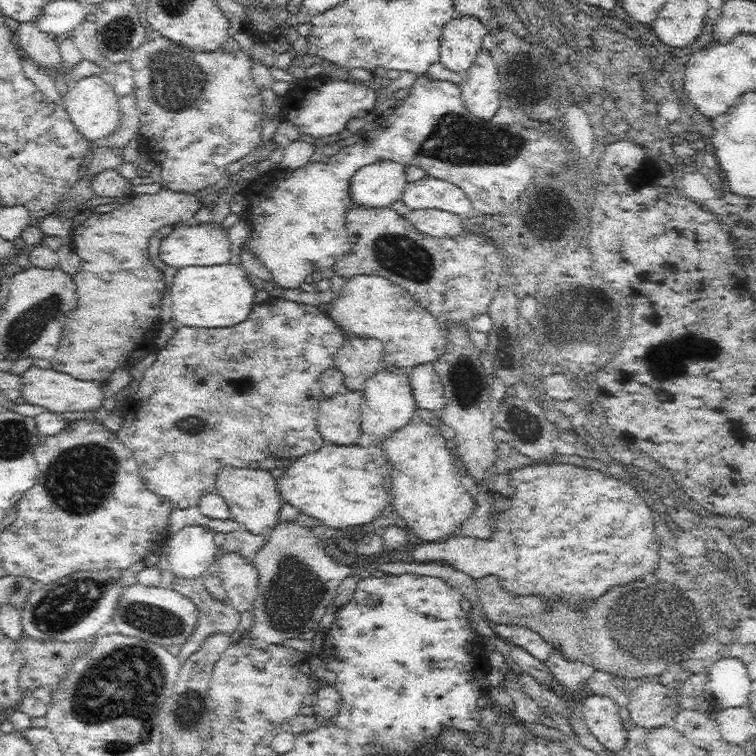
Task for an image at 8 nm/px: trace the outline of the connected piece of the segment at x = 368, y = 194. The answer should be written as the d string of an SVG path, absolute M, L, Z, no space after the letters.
M380 160L367 164L352 176L348 204L361 208L385 208L400 200L406 186L406 166Z

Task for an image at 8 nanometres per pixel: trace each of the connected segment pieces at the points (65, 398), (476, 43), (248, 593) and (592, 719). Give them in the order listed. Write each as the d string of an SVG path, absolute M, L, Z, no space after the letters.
M31 366L21 374L22 401L47 408L48 411L65 413L95 410L107 397L102 383L93 380L78 380L54 369L41 369Z
M455 16L442 29L440 62L459 74L466 74L475 61L482 37L488 34L485 23L475 16Z
M220 552L216 559L217 574L227 593L227 601L238 613L253 612L259 588L259 576L254 563L238 552Z
M595 694L579 699L578 705L580 718L604 748L612 752L624 748L628 736L619 715L618 703L613 698Z

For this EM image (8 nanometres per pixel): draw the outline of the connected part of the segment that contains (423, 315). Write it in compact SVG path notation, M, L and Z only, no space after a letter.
M353 276L345 281L339 294L325 310L348 335L380 340L388 365L400 367L430 363L446 352L446 329L416 303L405 288L383 276Z

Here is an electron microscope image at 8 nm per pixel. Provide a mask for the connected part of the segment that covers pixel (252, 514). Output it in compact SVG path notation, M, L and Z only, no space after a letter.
M223 466L218 471L214 486L215 492L218 492L228 504L231 518L241 524L242 529L247 530L251 537L262 536L266 528L273 528L280 521L282 498L278 480L272 477L269 471L256 466L246 468Z

